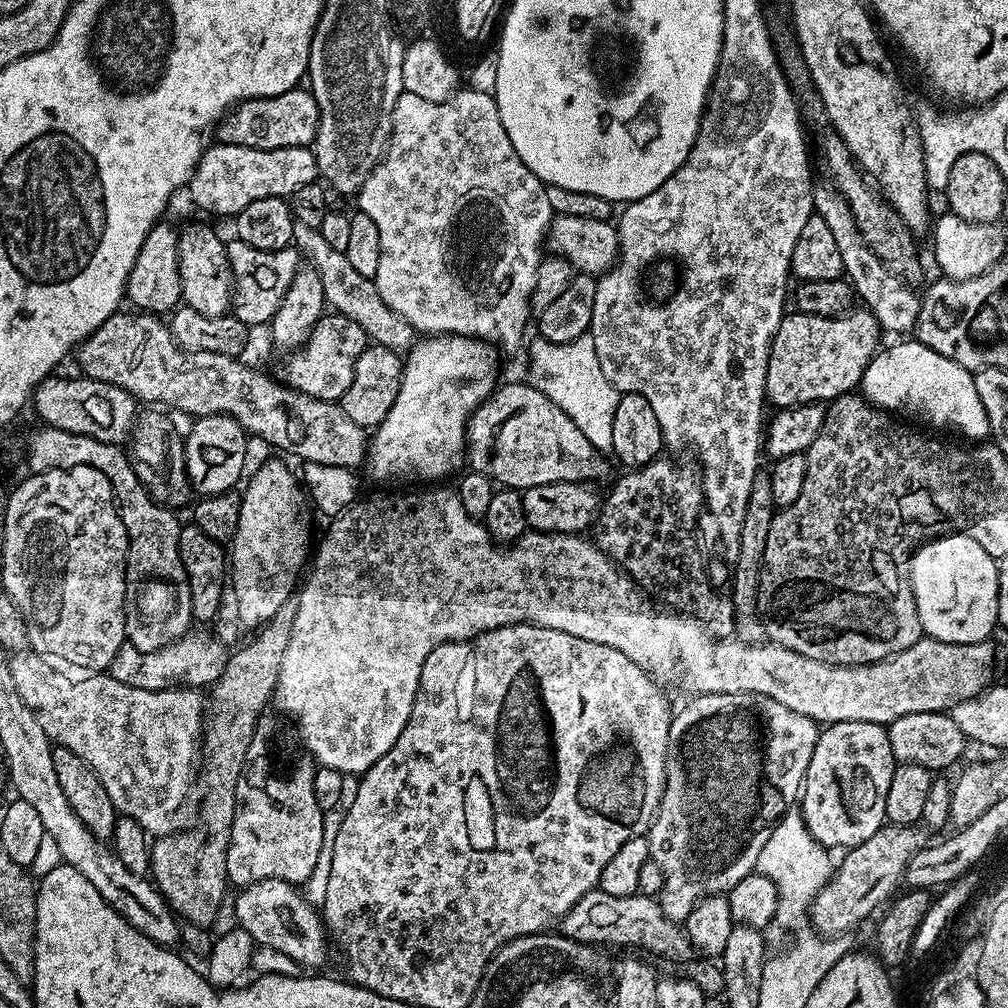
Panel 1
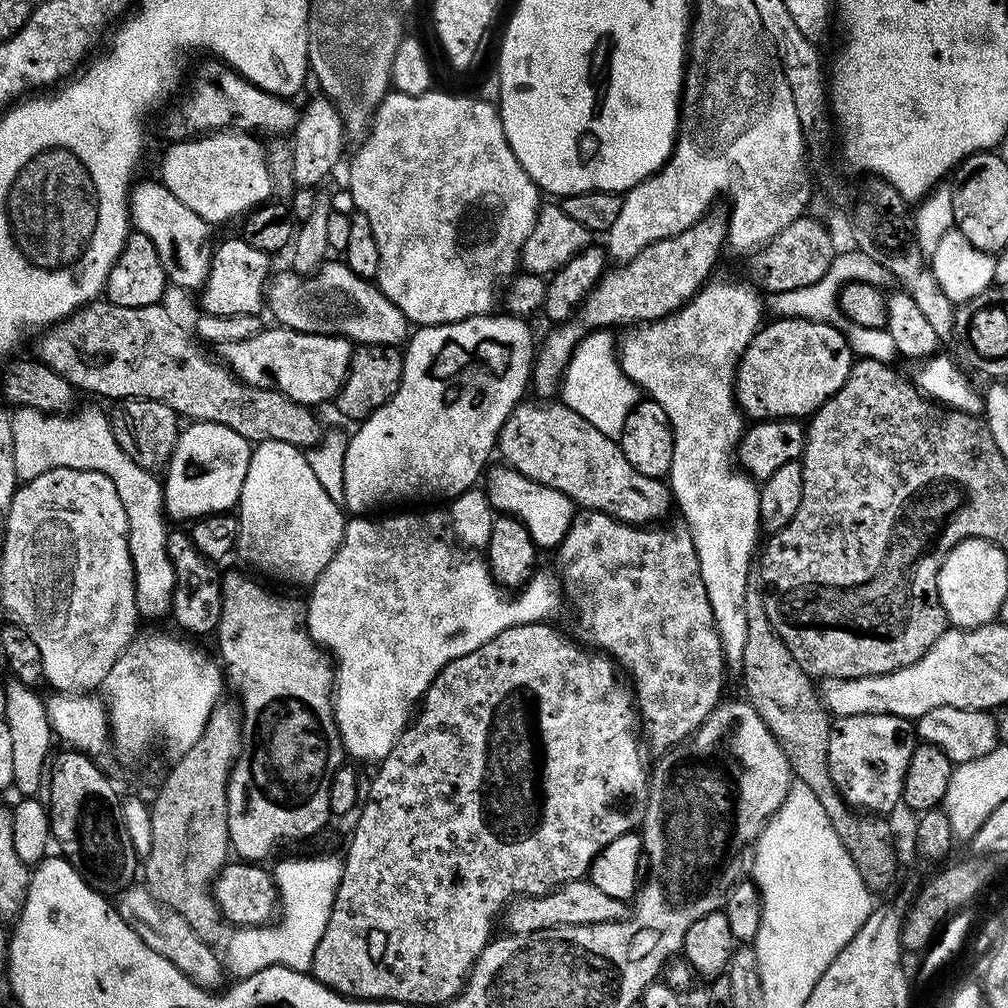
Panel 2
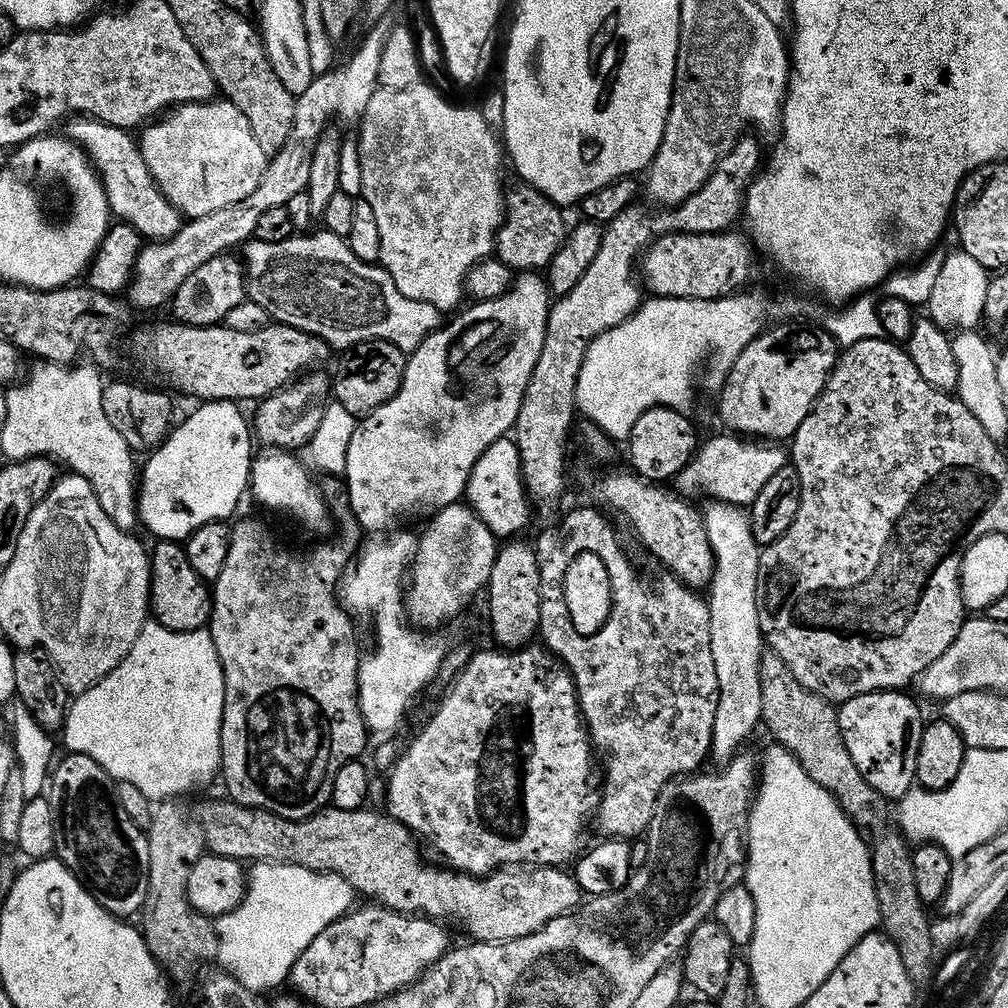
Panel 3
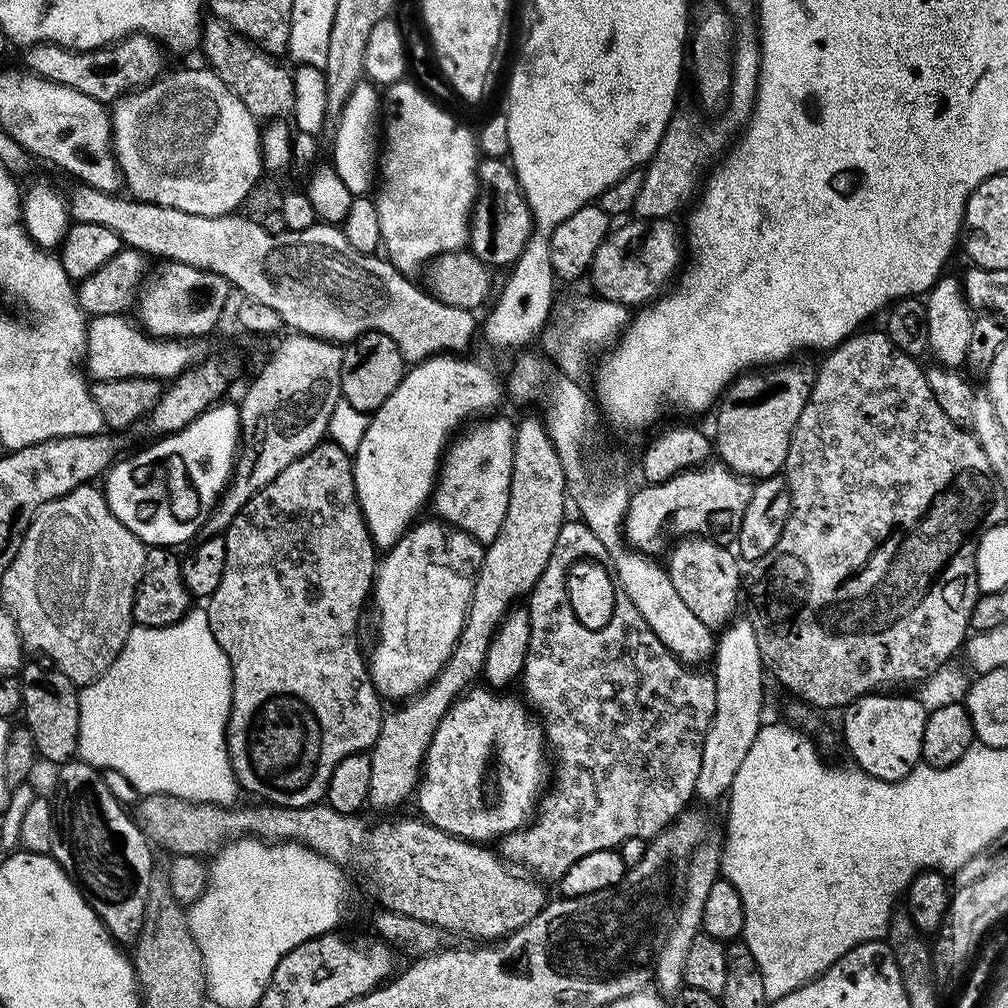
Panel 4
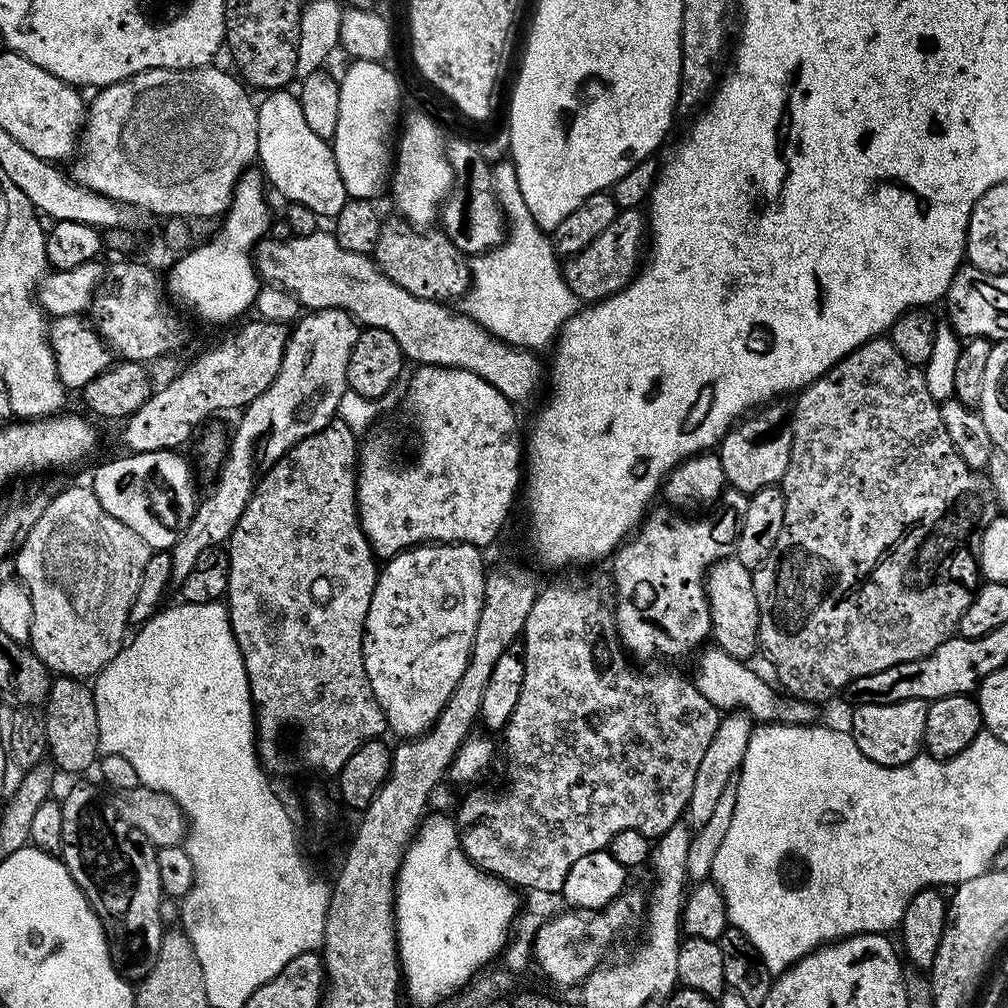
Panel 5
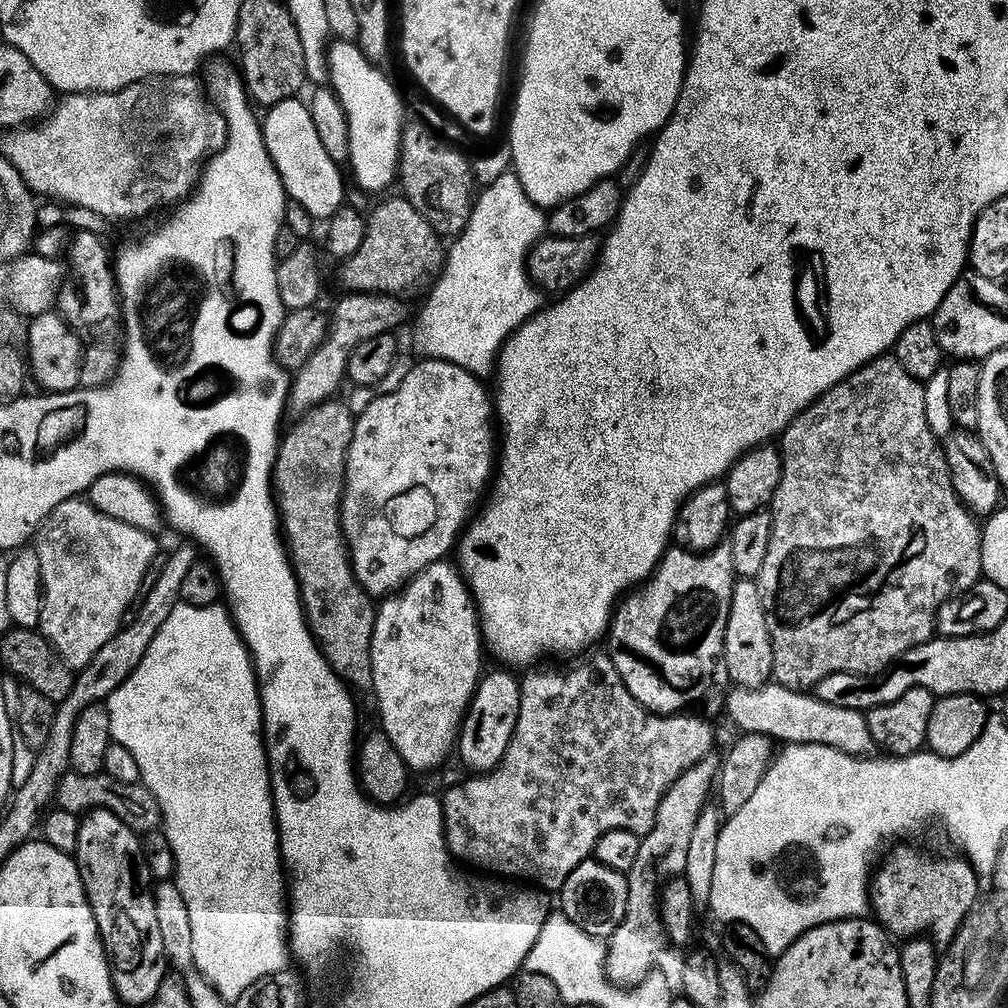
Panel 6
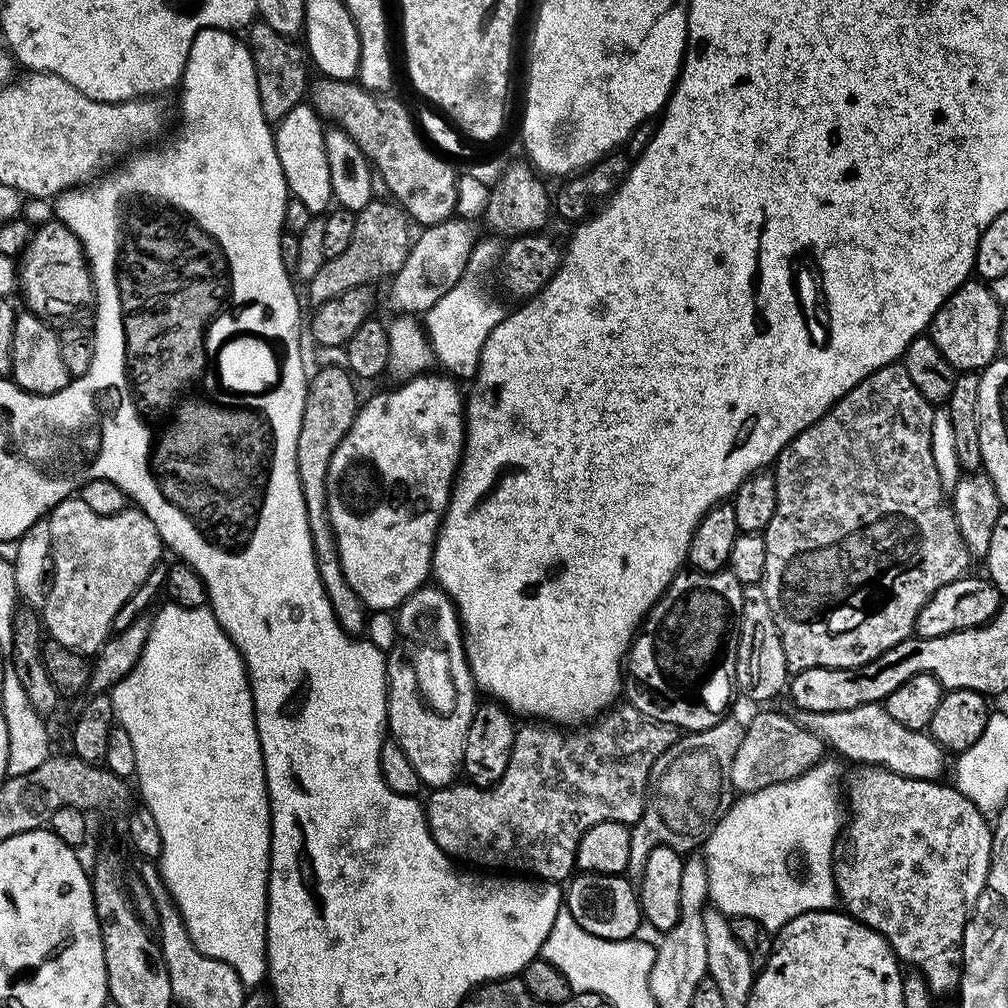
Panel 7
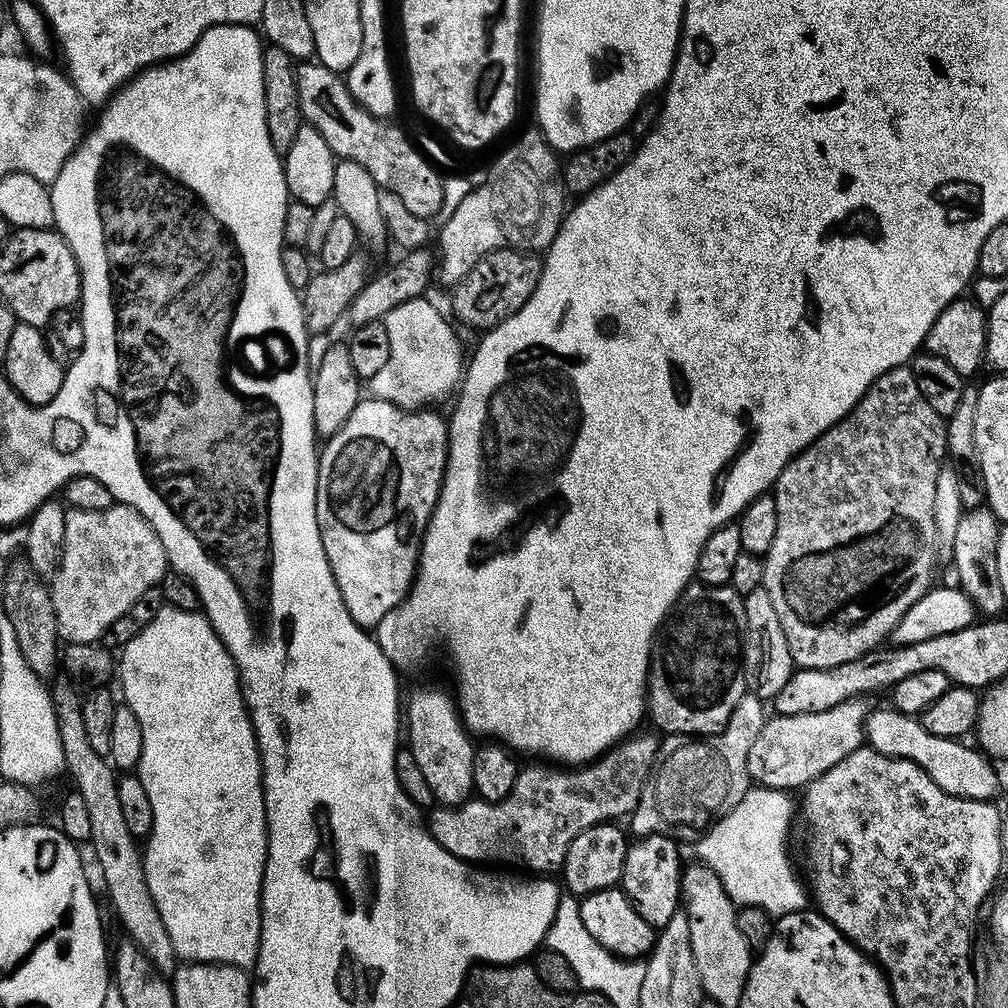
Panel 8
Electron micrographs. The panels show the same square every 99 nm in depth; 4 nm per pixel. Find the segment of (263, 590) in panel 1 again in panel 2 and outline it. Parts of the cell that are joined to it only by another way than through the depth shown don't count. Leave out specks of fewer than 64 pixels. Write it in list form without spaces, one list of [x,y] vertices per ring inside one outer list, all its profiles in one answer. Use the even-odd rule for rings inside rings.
[[[262,440],[252,448],[252,457],[248,460],[246,466],[246,482],[242,482],[242,490],[240,491],[240,503],[238,505],[238,519],[240,522],[240,536],[236,539],[235,551],[240,552],[240,556],[252,568],[257,568],[260,572],[265,572],[268,576],[277,576],[280,580],[289,580],[292,584],[305,584],[311,586],[315,584],[318,577],[322,574],[322,570],[326,570],[326,566],[330,562],[330,558],[336,552],[336,548],[340,545],[340,539],[344,533],[346,523],[346,512],[341,505],[334,502],[334,498],[330,498],[330,494],[326,494],[326,490],[322,490],[322,485],[318,483],[318,478],[314,475],[314,470],[310,470],[310,462],[308,461],[305,449],[295,448],[290,442],[278,442],[277,440]]]

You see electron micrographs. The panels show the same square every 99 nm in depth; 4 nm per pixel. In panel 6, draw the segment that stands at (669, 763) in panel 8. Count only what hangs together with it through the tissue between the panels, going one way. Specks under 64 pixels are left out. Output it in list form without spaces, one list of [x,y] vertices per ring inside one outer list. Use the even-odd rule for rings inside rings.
[[[715,755],[704,756],[694,766],[674,781],[664,793],[655,812],[654,826],[640,839],[637,857],[627,878],[627,910],[622,922],[609,936],[604,957],[604,972],[612,984],[632,987],[640,984],[642,978],[655,967],[655,960],[664,944],[667,934],[660,916],[658,893],[662,881],[681,875],[686,866],[687,847],[690,846],[691,831],[698,814],[711,797],[715,779],[719,773],[719,759]]]

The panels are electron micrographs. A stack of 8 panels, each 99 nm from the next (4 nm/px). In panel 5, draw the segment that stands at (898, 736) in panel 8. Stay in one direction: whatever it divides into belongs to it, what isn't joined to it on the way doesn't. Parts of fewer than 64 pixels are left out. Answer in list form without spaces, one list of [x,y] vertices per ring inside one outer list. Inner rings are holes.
[[[713,647],[711,651],[704,656],[704,673],[695,677],[694,683],[697,690],[721,713],[732,714],[739,710],[756,722],[780,721],[785,724],[810,724],[817,719],[817,709],[807,700],[785,698],[775,687],[772,689],[754,669],[747,668],[749,665],[745,661],[735,660],[718,647]]]

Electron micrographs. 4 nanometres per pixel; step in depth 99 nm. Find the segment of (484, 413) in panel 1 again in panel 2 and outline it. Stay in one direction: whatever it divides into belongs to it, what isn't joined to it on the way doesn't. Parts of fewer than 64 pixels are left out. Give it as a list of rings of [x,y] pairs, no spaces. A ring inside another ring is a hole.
[[[536,398],[525,399],[512,411],[510,418],[500,431],[498,441],[498,456],[505,465],[517,468],[526,478],[539,484],[550,486],[572,500],[573,505],[590,512],[605,512],[615,520],[637,526],[647,525],[649,522],[660,522],[673,507],[672,493],[663,479],[655,480],[646,474],[638,474],[630,462],[626,462],[626,454],[622,454],[619,443],[612,440],[603,428],[590,426],[582,414],[570,410],[563,402],[541,402]]]

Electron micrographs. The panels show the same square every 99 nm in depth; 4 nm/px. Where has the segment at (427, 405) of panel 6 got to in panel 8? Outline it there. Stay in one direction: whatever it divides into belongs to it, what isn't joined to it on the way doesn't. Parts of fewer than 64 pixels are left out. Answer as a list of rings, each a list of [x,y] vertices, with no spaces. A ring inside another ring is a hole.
[[[361,399],[350,414],[350,418],[346,418],[342,430],[327,437],[318,452],[320,465],[316,483],[316,517],[322,546],[326,550],[326,558],[330,562],[334,582],[342,594],[342,602],[346,602],[346,610],[350,610],[350,618],[354,618],[356,625],[365,630],[375,629],[376,624],[382,622],[386,614],[390,614],[390,610],[394,610],[402,603],[409,588],[412,587],[412,579],[416,576],[416,561],[420,558],[420,538],[438,502],[438,494],[444,481],[444,467],[448,461],[448,426],[443,415],[440,417],[438,413],[432,411],[436,410],[409,410],[391,404],[388,400]]]

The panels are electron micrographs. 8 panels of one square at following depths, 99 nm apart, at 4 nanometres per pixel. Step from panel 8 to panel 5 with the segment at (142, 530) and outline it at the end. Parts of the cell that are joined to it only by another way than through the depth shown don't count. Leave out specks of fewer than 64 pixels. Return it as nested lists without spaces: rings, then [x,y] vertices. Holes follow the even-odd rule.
[[[91,487],[68,488],[65,492],[58,493],[57,496],[53,495],[48,501],[46,510],[42,510],[42,518],[38,518],[38,522],[34,522],[30,534],[25,538],[24,543],[20,545],[14,556],[17,572],[15,572],[15,575],[19,577],[24,587],[28,589],[32,599],[32,628],[27,635],[27,639],[29,641],[32,640],[32,644],[30,644],[31,651],[36,653],[37,658],[48,669],[61,676],[92,678],[100,673],[126,643],[124,631],[130,628],[128,615],[138,594],[142,570],[146,570],[146,562],[151,558],[152,554],[153,549],[149,548],[145,540],[138,538],[138,534],[134,534],[134,530],[130,530],[130,526],[118,522],[118,518],[114,518],[110,514],[106,514],[106,510],[102,510],[102,502],[98,502],[98,498],[92,493]]]

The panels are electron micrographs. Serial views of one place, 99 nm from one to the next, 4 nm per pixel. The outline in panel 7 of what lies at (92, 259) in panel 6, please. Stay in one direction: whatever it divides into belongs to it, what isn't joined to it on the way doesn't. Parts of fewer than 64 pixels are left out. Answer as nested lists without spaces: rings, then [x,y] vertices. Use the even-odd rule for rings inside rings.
[[[55,218],[46,221],[35,229],[33,238],[23,250],[18,260],[18,292],[24,295],[23,307],[35,316],[72,316],[79,308],[93,303],[92,272],[88,269],[88,260],[81,254],[80,240]]]

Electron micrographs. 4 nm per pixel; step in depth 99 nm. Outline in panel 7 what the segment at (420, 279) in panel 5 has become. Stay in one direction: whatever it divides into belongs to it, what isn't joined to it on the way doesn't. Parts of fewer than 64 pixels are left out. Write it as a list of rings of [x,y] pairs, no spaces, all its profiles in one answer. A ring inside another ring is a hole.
[[[373,198],[365,208],[356,212],[356,229],[350,246],[346,246],[343,254],[328,257],[318,269],[318,274],[314,274],[314,278],[306,282],[308,296],[313,300],[313,305],[330,302],[330,298],[338,298],[346,294],[346,290],[354,290],[354,286],[372,286],[377,283],[375,280],[391,278],[406,262],[410,247],[409,217],[399,204],[388,198],[383,199]]]

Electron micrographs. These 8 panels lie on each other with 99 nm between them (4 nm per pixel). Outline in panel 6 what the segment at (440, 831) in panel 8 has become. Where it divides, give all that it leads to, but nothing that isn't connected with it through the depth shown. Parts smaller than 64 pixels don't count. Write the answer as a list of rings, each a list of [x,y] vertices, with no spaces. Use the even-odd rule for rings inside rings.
[[[593,651],[588,660],[588,668],[584,664],[576,664],[573,668],[540,668],[523,673],[520,682],[520,705],[518,706],[518,722],[514,726],[514,734],[510,738],[510,746],[506,746],[506,754],[502,754],[502,762],[489,772],[469,775],[469,780],[461,784],[452,784],[440,796],[440,805],[444,811],[444,842],[449,852],[457,861],[465,860],[473,864],[473,869],[495,874],[500,878],[511,878],[516,882],[531,882],[540,890],[558,890],[566,882],[566,878],[583,860],[595,853],[598,838],[606,834],[606,830],[625,828],[637,834],[645,834],[654,826],[655,812],[664,793],[688,767],[694,766],[712,749],[712,724],[700,716],[677,714],[660,716],[656,712],[647,712],[640,703],[626,690],[618,670],[614,670],[614,662],[607,651]]]

